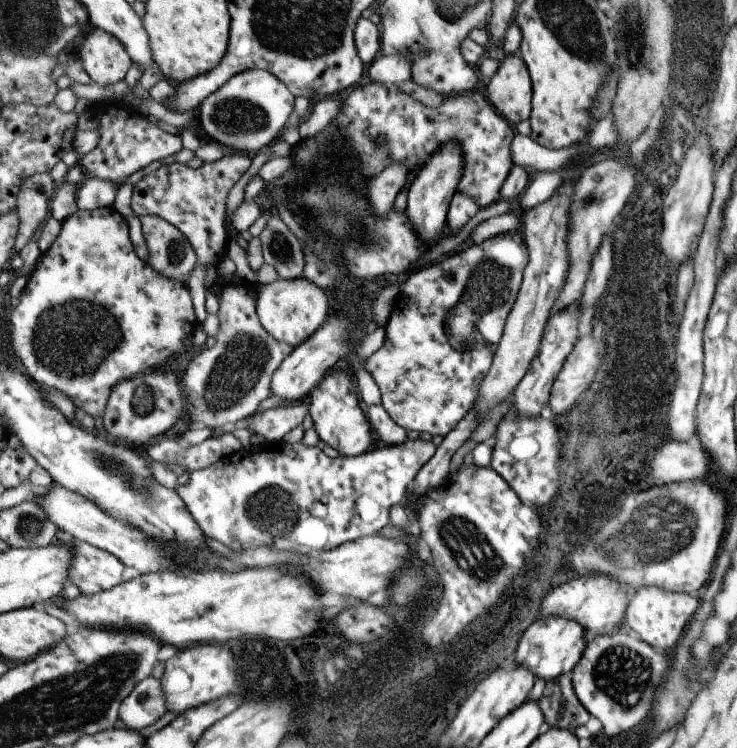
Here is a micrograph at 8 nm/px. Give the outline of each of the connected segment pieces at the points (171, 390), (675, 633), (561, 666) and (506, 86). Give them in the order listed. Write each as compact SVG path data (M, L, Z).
M151 370L143 374L135 375L133 378L124 380L119 383L110 394L109 404L107 404L107 412L103 417L105 430L112 434L115 438L122 440L124 443L133 445L137 442L138 445L145 445L151 438L157 438L161 434L165 434L167 430L171 430L179 418L185 412L185 387L179 382L181 378L172 371Z
M657 586L643 587L633 594L631 604L627 610L627 625L637 634L637 636L651 644L654 648L669 650L675 646L677 638L683 632L683 626L691 618L691 614L697 610L699 602L689 594L677 594L657 588Z
M563 616L538 617L520 638L515 660L529 668L535 674L536 679L543 678L548 683L559 676L567 675L567 672L573 672L588 648L585 634L585 628L579 626L579 622L575 620L567 620Z
M509 54L500 62L498 71L488 84L487 93L488 100L498 113L513 126L523 120L530 121L533 113L534 82L531 79L530 69L521 55Z

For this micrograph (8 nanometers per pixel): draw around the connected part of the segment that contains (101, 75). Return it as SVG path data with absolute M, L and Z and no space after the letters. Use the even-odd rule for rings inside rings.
M95 28L79 48L79 60L91 81L111 86L126 80L133 64L123 41L105 29Z

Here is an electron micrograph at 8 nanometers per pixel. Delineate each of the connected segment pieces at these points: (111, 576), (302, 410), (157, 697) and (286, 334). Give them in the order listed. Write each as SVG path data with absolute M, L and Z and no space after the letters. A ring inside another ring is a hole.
M74 540L75 552L69 568L69 583L76 585L82 594L99 594L123 583L125 565L117 556L101 550L89 542Z
M307 401L290 405L280 404L264 412L259 412L259 414L254 413L253 418L235 422L234 431L257 430L267 441L281 441L285 434L303 424L307 414L310 414L310 406Z
M147 676L123 702L120 720L132 730L151 728L168 712L161 681Z
M307 278L276 279L270 284L255 288L258 300L258 314L263 327L279 342L291 344L294 348L311 338L329 316L329 296L323 288Z

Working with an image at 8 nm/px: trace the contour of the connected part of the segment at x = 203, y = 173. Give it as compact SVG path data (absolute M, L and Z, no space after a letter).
M228 152L220 160L203 163L200 168L193 170L191 166L174 162L163 166L135 181L131 196L133 214L145 216L161 216L179 228L180 232L194 246L198 256L198 264L194 272L186 279L194 300L194 308L198 322L204 324L209 315L207 296L209 288L205 286L205 268L215 267L221 260L229 257L229 230L227 230L227 202L235 184L243 178L243 174L253 166L254 156L245 152Z

